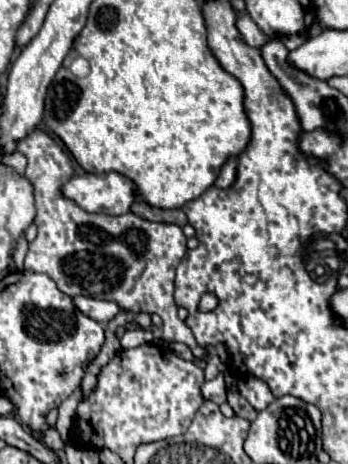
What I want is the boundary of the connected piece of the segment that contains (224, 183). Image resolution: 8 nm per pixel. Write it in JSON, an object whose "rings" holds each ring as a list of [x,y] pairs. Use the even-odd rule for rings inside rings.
{"rings":[[[230,157],[222,167],[220,167],[220,173],[218,173],[218,179],[216,179],[216,187],[220,189],[226,189],[230,187],[230,183],[234,183],[234,175],[236,175],[236,159]]]}

